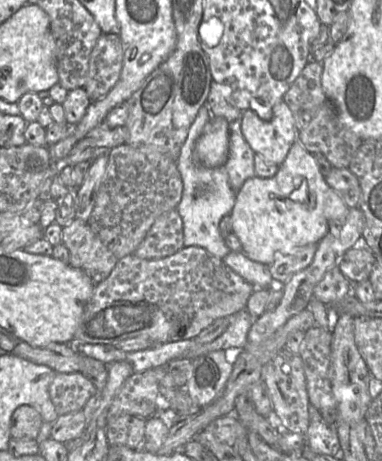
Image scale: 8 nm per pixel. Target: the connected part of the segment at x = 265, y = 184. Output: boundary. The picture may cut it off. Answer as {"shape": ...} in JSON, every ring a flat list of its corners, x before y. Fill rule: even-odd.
{"shape":[[297,138,275,176,249,178,236,193,235,204,230,212,232,232,240,240,243,252,249,259,269,266,279,255,308,244,318,244,346,219,349,209,341,196,327,184,313,154],[304,180,308,199,295,201,292,195,299,194]]}

